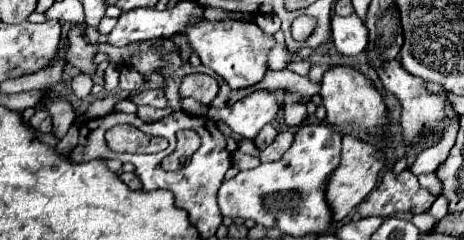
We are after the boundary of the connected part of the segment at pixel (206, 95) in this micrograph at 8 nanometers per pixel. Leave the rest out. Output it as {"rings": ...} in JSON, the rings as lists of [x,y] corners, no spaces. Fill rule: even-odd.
{"rings":[[[188,74],[180,86],[182,98],[194,98],[204,106],[210,106],[216,94],[218,94],[218,82],[208,74]]]}

